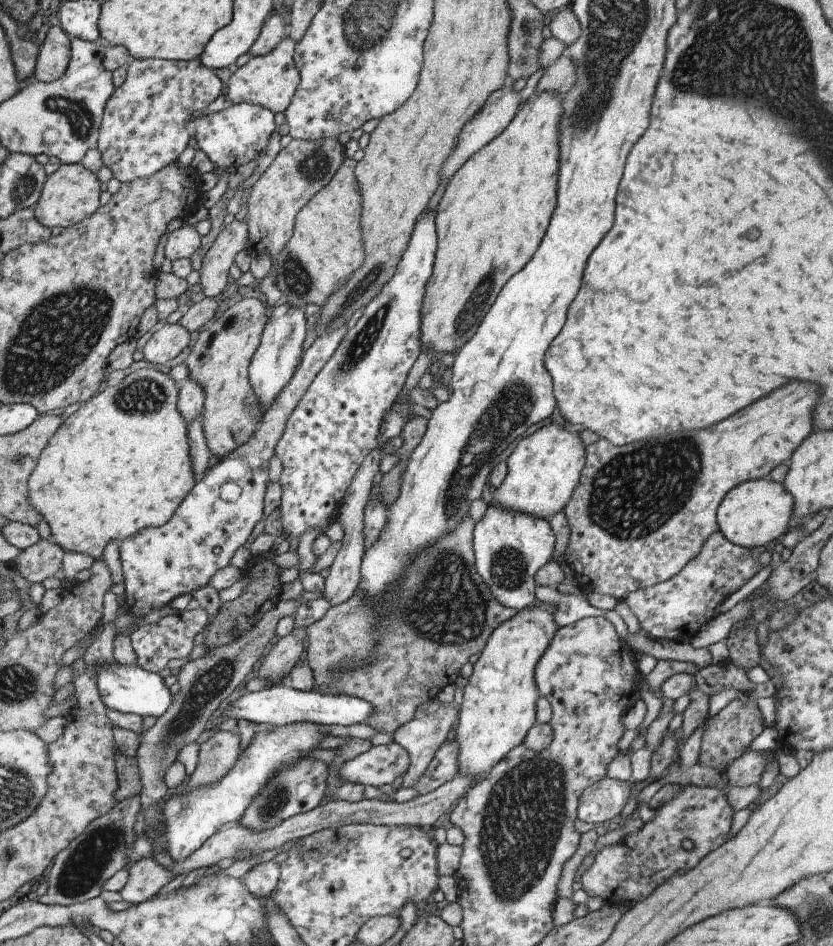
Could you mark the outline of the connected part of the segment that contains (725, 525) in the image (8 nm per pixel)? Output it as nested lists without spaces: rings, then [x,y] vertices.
[[[770,478],[754,479],[735,486],[726,493],[717,508],[717,523],[720,532],[739,547],[753,549],[770,545],[785,534],[793,524],[793,496],[786,492],[783,483]]]

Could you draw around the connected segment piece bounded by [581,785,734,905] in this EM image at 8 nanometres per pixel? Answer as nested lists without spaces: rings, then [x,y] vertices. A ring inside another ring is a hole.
[[[700,785],[687,787],[674,800],[654,811],[658,813],[654,820],[645,823],[638,832],[626,835],[614,846],[601,850],[595,856],[593,865],[582,875],[581,881],[582,889],[588,892],[589,896],[602,896],[610,905],[618,905],[626,901],[636,904],[638,900],[644,900],[654,888],[666,882],[672,874],[676,874],[678,870],[692,870],[708,852],[722,846],[726,842],[734,814],[722,793],[718,793],[712,787]],[[686,838],[694,842],[690,850],[682,848],[682,840]]]

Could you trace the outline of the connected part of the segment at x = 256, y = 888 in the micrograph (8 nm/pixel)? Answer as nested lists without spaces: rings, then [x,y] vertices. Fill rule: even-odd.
[[[268,861],[255,865],[242,876],[247,889],[262,901],[270,899],[279,883],[281,862]]]

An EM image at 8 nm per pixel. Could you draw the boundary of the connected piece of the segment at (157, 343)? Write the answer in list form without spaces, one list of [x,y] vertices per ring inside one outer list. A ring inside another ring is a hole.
[[[165,323],[143,347],[144,360],[150,364],[168,364],[168,360],[176,358],[190,344],[190,333],[180,323]]]

